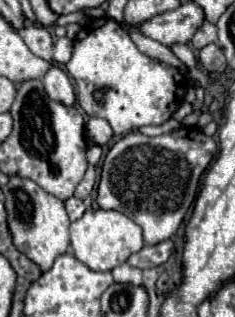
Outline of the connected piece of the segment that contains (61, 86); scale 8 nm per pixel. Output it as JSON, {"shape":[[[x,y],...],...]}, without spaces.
{"shape":[[[52,66],[50,72],[46,72],[44,76],[44,88],[48,92],[48,96],[60,104],[66,104],[66,106],[72,106],[74,104],[74,88],[70,84],[70,78],[68,74],[60,68],[60,66]]]}

